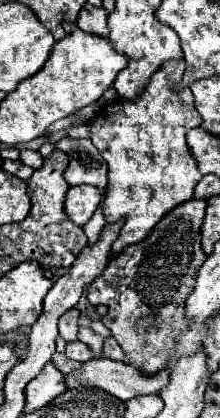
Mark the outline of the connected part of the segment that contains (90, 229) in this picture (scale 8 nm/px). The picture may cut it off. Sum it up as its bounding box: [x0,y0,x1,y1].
[82,206,105,245]

